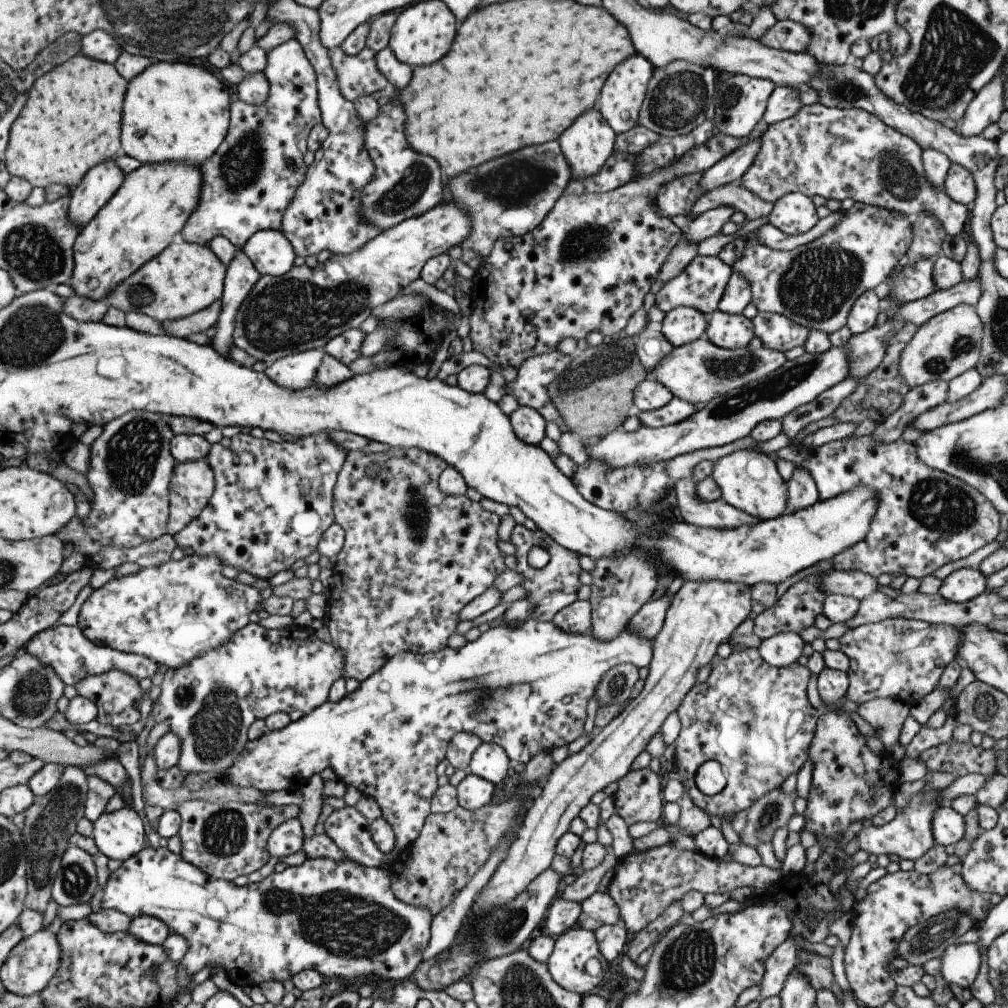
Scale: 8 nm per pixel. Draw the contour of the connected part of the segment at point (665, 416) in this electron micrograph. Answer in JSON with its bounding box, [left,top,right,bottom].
[634,397,694,428]

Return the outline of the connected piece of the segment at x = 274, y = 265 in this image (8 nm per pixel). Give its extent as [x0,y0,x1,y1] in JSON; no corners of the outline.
[242,230,294,276]

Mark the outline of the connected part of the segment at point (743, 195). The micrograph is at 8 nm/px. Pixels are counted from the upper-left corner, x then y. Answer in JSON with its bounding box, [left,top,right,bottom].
[685,182,773,224]

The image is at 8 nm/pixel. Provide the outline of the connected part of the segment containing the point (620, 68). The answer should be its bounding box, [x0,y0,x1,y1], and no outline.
[595,52,654,134]

